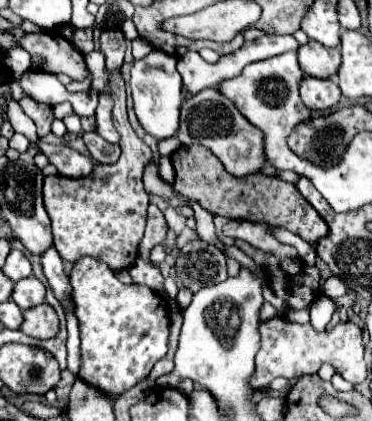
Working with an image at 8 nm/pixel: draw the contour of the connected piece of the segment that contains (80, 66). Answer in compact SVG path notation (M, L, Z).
M27 34L25 38L19 40L19 44L31 54L31 56L41 56L45 60L43 70L51 72L51 74L67 74L73 80L83 80L85 78L85 62L83 62L83 54L77 52L77 48L57 36L57 34Z

